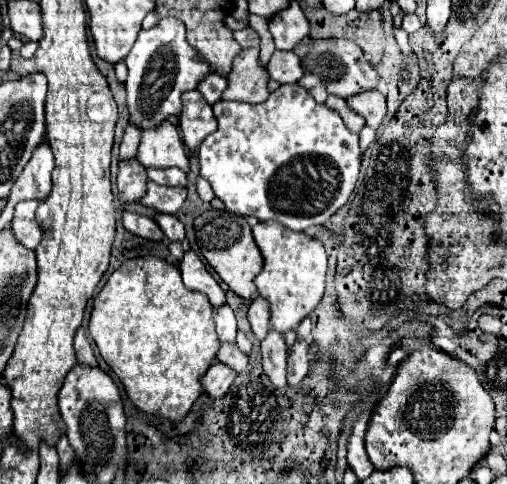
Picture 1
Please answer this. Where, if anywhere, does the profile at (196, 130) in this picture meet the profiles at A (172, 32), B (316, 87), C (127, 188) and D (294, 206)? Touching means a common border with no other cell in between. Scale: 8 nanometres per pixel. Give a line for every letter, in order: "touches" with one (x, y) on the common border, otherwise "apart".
A: touches (180, 99)
B: apart
C: apart
D: touches (214, 131)

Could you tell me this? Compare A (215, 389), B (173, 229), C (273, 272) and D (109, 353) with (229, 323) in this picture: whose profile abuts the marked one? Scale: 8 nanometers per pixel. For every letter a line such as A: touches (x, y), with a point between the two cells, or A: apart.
A: apart
B: apart
C: apart
D: touches (215, 328)

